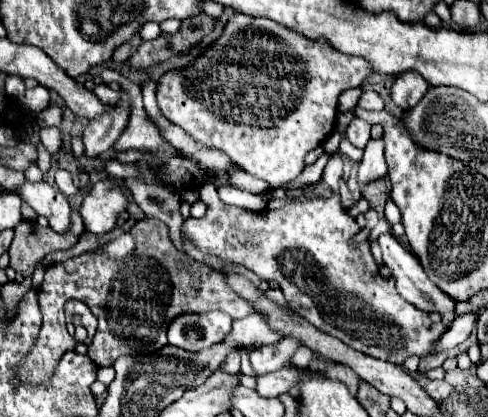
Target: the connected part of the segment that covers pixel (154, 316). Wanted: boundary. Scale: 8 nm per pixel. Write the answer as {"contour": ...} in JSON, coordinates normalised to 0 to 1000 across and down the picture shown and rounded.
{"contour":[[[295,523],[283,528],[266,556],[283,571],[283,600],[275,600],[266,619],[250,619],[250,628],[225,628],[225,619],[209,619],[209,609],[176,604],[127,633],[98,638],[90,676],[82,686],[86,724],[135,724],[139,715],[160,715],[184,734],[189,753],[201,763],[201,796],[189,825],[180,830],[180,849],[184,859],[193,859],[201,878],[230,878],[234,863],[254,849],[291,849],[291,844],[328,839],[332,830],[344,825],[340,791],[357,767],[357,758],[365,758],[369,748],[398,743],[402,753],[410,753],[414,743],[455,743],[475,763],[504,763],[520,753],[520,734],[512,734],[496,710],[471,695],[463,667],[451,652],[385,619],[381,609],[369,609],[357,595],[348,571],[340,571],[344,542],[336,532],[316,523]]]}

